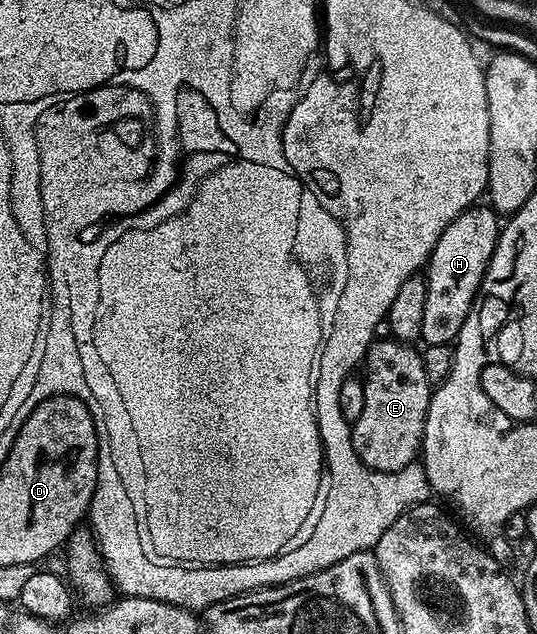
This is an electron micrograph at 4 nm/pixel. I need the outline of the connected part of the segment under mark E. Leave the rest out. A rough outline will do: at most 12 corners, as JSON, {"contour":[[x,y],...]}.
{"contour":[[413,344],[364,358],[356,455],[395,473],[422,452],[432,382]]}

